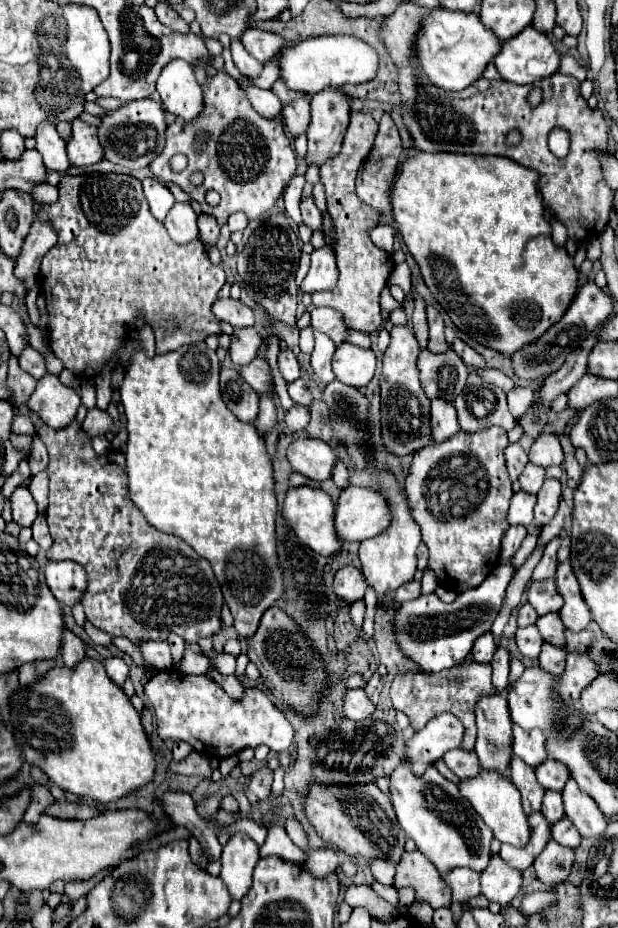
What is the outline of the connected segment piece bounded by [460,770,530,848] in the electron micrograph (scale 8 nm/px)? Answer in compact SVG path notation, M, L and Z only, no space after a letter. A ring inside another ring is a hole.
M482 770L476 778L460 782L460 792L462 792L464 798L470 800L470 804L482 816L482 820L494 830L494 838L498 842L512 844L512 846L518 846L518 848L528 844L530 828L528 828L528 822L526 822L526 814L522 810L520 792L516 790L516 786L512 786L512 782L508 778L500 778L498 774Z

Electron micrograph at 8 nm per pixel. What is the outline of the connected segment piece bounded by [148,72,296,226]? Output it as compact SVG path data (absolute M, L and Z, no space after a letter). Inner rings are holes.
M218 72L214 78L208 78L204 88L204 112L192 124L176 120L166 130L166 146L156 156L156 160L148 166L150 172L162 182L174 182L184 192L188 192L194 200L200 202L202 212L214 216L220 226L228 222L232 212L246 212L250 220L258 218L262 212L270 210L280 194L284 192L290 178L296 174L296 154L290 146L290 138L284 132L282 118L264 118L260 116L246 94L240 90L238 82L226 72ZM196 138L206 140L206 148L202 152L194 152ZM174 154L184 154L188 158L188 166L182 172L170 170L170 158ZM200 170L204 174L202 186L192 186L188 176ZM206 190L216 190L220 194L218 206L208 206L204 200Z

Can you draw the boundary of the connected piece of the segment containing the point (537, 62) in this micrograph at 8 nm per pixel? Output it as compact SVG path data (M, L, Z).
M528 26L516 38L502 42L502 50L494 58L494 64L496 64L496 68L504 80L514 82L514 84L534 84L534 82L538 82L542 78L550 78L552 74L558 72L560 54L544 32Z

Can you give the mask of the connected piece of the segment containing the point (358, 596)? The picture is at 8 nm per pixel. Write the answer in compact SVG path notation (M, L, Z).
M344 566L334 574L334 596L342 604L354 604L364 598L366 582L356 566Z

